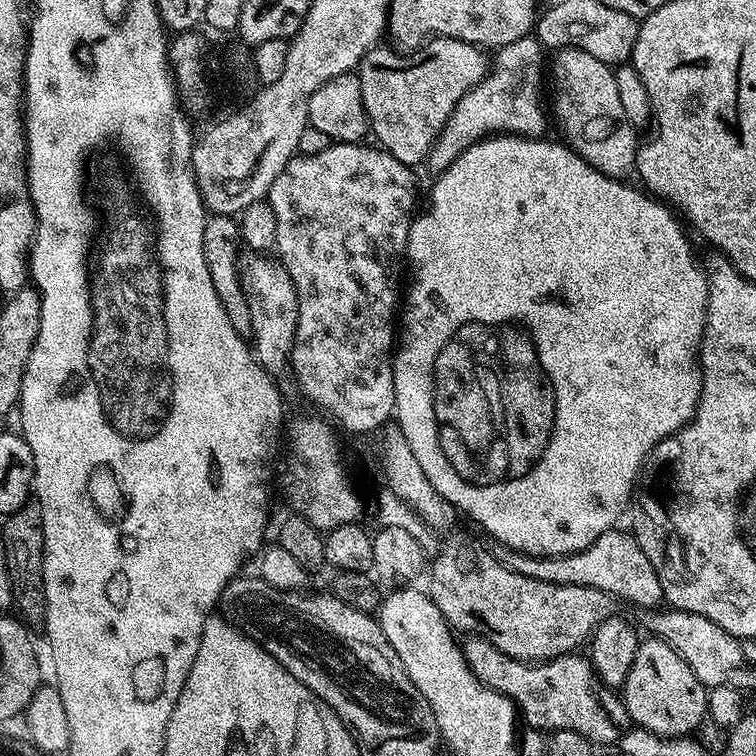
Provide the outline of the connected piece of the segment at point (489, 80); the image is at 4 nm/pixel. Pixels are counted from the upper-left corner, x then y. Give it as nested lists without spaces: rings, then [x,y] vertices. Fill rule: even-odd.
[[[532,34],[523,36],[518,42],[507,44],[495,53],[494,63],[484,81],[473,86],[460,99],[458,106],[450,114],[446,126],[440,131],[440,137],[436,139],[435,144],[429,150],[426,168],[429,168],[432,174],[444,172],[470,145],[477,144],[478,141],[489,136],[511,134],[540,138],[547,133],[544,131],[548,126],[550,127],[550,116],[547,111],[544,113],[544,108],[540,105],[540,87],[544,84],[544,78],[546,82],[546,58],[544,62],[544,55],[546,55],[544,45]]]

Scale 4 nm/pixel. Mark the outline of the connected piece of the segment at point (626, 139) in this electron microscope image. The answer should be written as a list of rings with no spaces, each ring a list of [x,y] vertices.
[[[577,47],[561,48],[550,62],[550,78],[554,80],[552,120],[560,130],[563,143],[600,173],[623,179],[635,169],[640,140],[637,129],[626,118],[614,81],[611,65]]]

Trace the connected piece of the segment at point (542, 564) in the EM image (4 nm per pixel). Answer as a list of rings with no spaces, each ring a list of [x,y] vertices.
[[[616,526],[609,528],[590,546],[565,556],[529,556],[518,548],[507,548],[502,542],[497,543],[491,553],[498,562],[502,562],[502,566],[518,574],[526,574],[526,578],[538,578],[538,582],[562,586],[597,588],[617,601],[637,604],[637,609],[659,609],[665,603],[664,591],[662,582],[658,582],[658,574],[654,574],[654,566],[650,566],[650,558],[646,558],[642,546],[631,531],[619,532],[618,529]]]

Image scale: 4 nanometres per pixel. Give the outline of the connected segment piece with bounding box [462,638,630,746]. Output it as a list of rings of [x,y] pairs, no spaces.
[[[479,638],[463,641],[464,657],[470,670],[483,684],[498,690],[510,698],[516,706],[519,719],[532,728],[541,728],[544,734],[557,730],[570,730],[582,734],[593,746],[615,745],[628,731],[630,721],[623,699],[608,700],[614,696],[607,688],[587,655],[565,654],[543,662],[516,660],[510,654],[502,654],[490,642]]]

